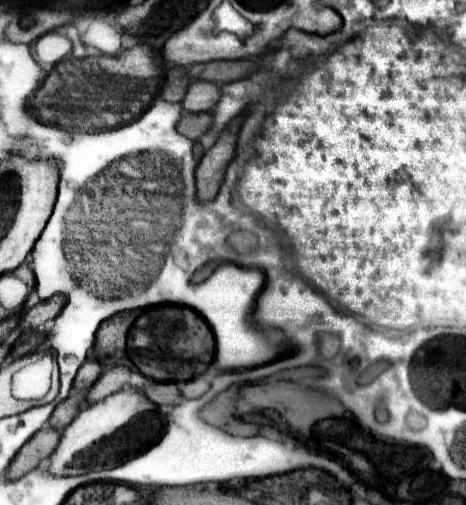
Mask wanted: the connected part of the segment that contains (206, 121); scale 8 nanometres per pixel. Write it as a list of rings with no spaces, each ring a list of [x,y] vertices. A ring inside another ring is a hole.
[[[186,113],[178,125],[178,129],[184,133],[184,137],[198,141],[212,125],[210,113]]]

